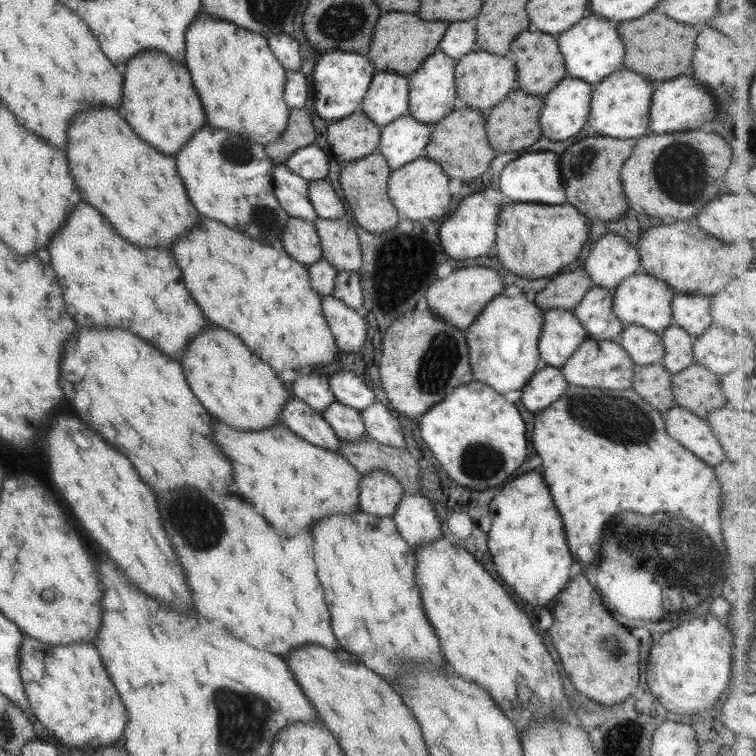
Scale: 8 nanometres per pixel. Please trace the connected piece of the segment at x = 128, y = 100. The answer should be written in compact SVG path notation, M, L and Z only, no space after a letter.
M139 52L125 64L123 74L123 118L133 132L150 146L173 156L203 126L203 110L191 86L185 66L171 62L159 52Z

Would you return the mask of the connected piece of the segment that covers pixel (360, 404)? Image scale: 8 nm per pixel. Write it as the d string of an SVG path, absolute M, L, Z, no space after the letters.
M333 372L329 376L328 385L334 400L353 408L356 411L367 408L376 401L372 390L363 384L353 372Z

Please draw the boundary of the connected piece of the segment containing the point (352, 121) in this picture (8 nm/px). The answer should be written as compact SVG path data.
M358 109L341 120L328 122L326 142L337 162L359 160L378 148L380 129Z

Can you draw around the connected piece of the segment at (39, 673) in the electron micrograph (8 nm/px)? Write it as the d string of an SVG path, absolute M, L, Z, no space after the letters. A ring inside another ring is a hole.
M21 634L21 637L17 650L19 679L37 722L60 744L70 748L120 743L128 720L126 710L93 644L81 640L51 646L27 635Z

